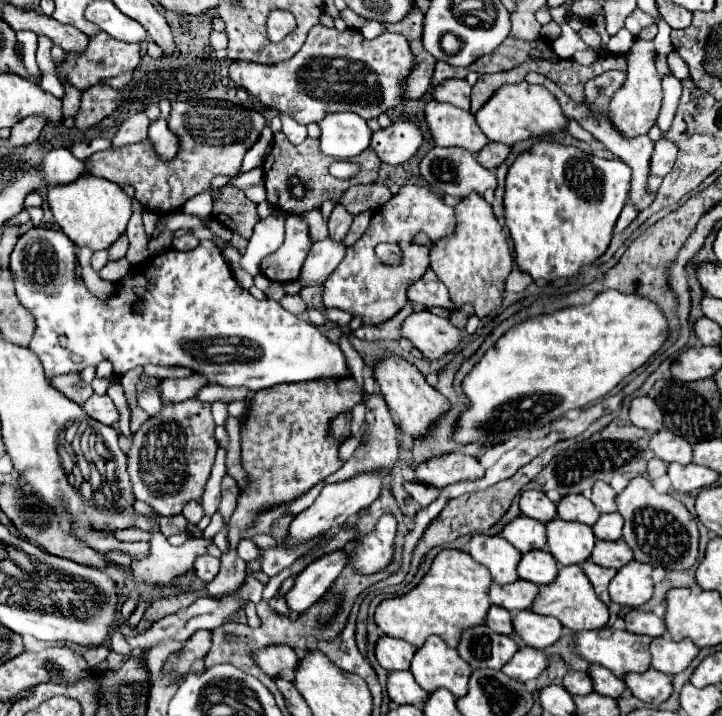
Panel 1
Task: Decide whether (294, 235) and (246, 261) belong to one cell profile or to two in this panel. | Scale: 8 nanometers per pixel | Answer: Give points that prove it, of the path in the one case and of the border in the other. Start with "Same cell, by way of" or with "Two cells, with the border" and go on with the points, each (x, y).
Two cells, with the border (260, 273), (261, 262), (283, 245), (285, 235), (284, 223), (286, 222), (287, 214)

